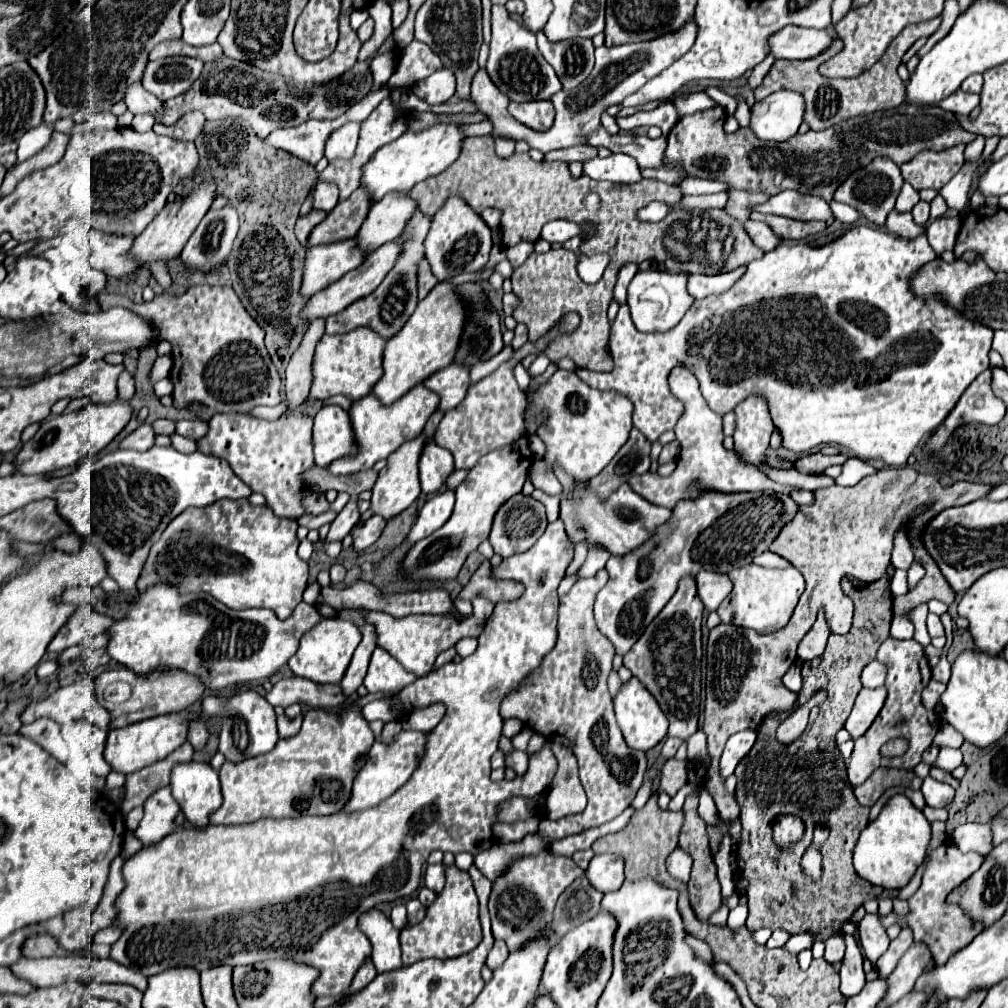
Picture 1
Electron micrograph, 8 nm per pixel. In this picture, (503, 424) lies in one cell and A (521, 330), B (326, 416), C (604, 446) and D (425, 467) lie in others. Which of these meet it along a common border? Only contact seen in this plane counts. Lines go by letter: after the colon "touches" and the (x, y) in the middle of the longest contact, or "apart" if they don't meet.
A: touches (522, 345)
B: apart
C: touches (525, 406)
D: touches (448, 450)

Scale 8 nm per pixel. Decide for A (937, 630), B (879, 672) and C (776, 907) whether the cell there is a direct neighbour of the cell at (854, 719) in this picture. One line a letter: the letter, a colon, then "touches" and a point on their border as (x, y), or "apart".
A: apart
B: touches (873, 688)
C: touches (853, 706)

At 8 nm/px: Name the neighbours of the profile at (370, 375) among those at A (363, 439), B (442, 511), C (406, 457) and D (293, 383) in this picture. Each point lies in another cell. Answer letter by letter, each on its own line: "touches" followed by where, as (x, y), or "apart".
A: touches (362, 397)
B: apart
C: apart
D: touches (311, 364)

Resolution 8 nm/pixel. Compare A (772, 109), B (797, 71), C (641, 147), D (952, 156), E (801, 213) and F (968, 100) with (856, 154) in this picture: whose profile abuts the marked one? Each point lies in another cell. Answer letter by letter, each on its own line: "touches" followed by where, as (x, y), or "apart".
A: touches (768, 139)
B: touches (856, 116)
C: touches (673, 160)
D: touches (932, 149)
E: touches (803, 193)
F: touches (949, 110)

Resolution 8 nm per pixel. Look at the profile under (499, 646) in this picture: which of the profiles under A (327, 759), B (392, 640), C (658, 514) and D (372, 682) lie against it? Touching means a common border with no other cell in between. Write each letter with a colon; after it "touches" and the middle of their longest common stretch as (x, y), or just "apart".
A: touches (274, 818)
B: touches (483, 628)
C: touches (564, 528)
D: touches (408, 685)

